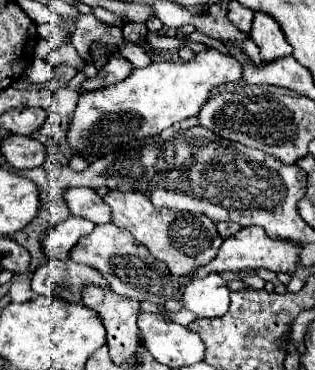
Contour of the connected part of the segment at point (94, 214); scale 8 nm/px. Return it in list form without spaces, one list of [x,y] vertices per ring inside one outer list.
[[[67,188],[63,192],[63,200],[73,216],[81,216],[93,224],[111,222],[111,208],[91,188]]]

